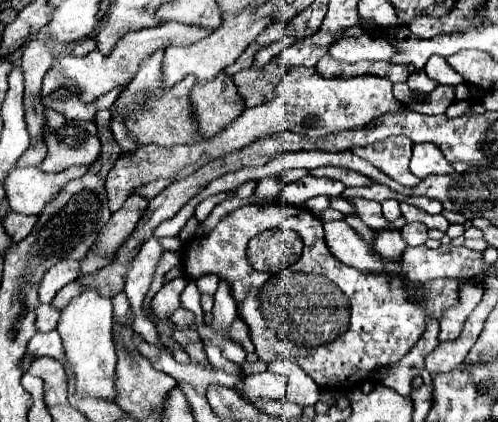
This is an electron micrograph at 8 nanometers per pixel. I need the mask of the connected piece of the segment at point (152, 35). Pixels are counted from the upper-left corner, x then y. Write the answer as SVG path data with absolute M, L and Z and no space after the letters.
M167 22L167 24L155 26L155 28L143 28L143 30L137 30L137 32L127 32L123 38L119 38L119 42L115 44L115 48L109 56L103 56L97 50L89 52L83 58L77 58L77 56L71 56L71 54L59 56L55 60L55 68L63 76L75 80L77 90L79 90L79 98L83 102L93 102L101 94L107 94L109 90L113 90L117 86L127 86L131 82L133 74L137 74L137 66L139 66L141 58L147 58L153 50L167 48L171 44L175 44L175 46L193 44L193 42L205 38L207 34L209 34L209 30L205 30L205 28L193 28L193 26L185 26L185 24L179 24L179 22Z

